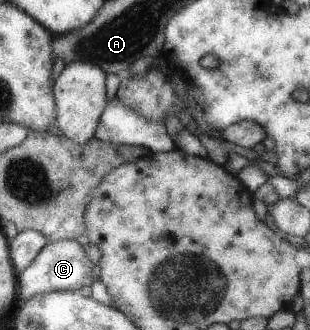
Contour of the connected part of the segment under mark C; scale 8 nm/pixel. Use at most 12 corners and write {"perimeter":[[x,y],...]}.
{"perimeter":[[76,239],[46,243],[17,273],[16,302],[91,286]]}

